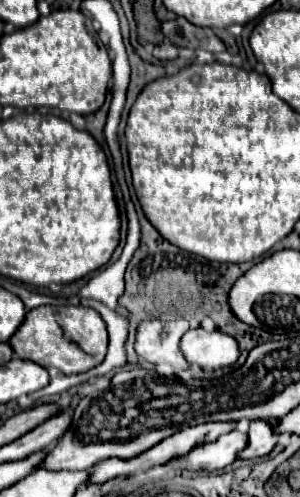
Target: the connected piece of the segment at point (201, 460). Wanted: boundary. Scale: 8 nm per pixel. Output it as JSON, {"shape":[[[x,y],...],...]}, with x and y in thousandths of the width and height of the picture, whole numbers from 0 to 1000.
{"shape":[[[777,863],[770,871],[730,879],[730,887],[710,887],[703,895],[650,899],[637,911],[617,915],[617,924],[630,928],[630,944],[717,948],[770,936],[817,899],[823,899],[823,871]]]}

